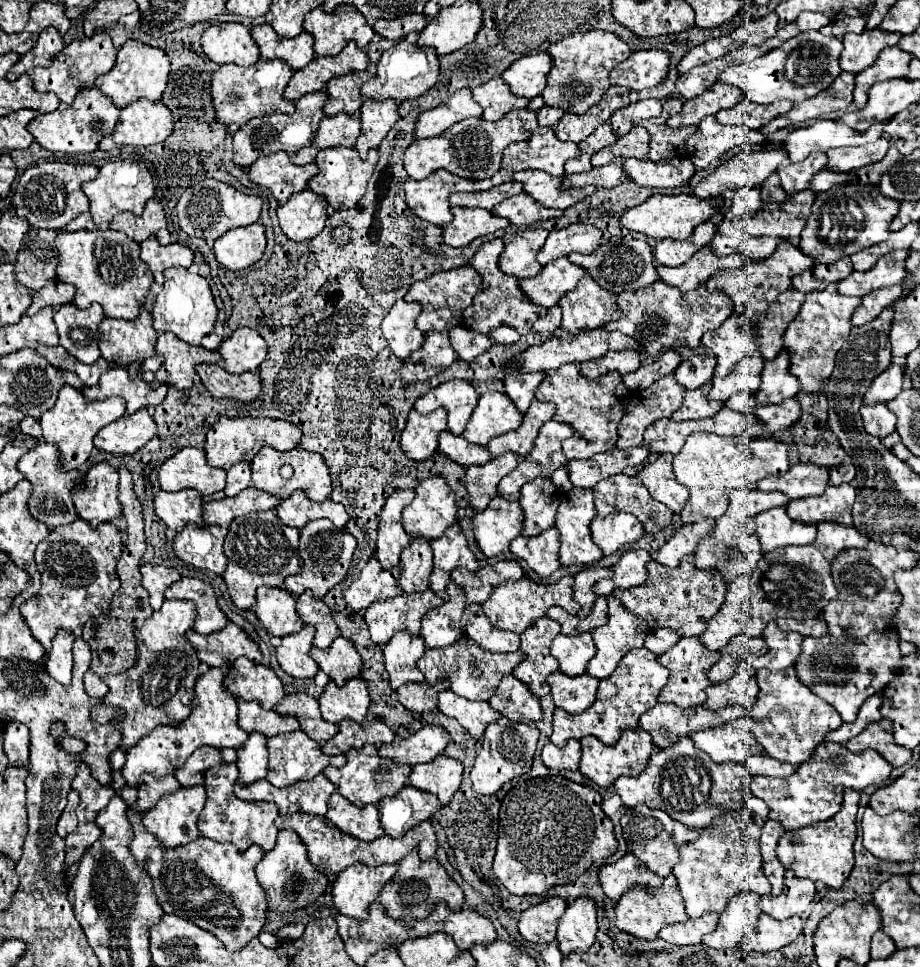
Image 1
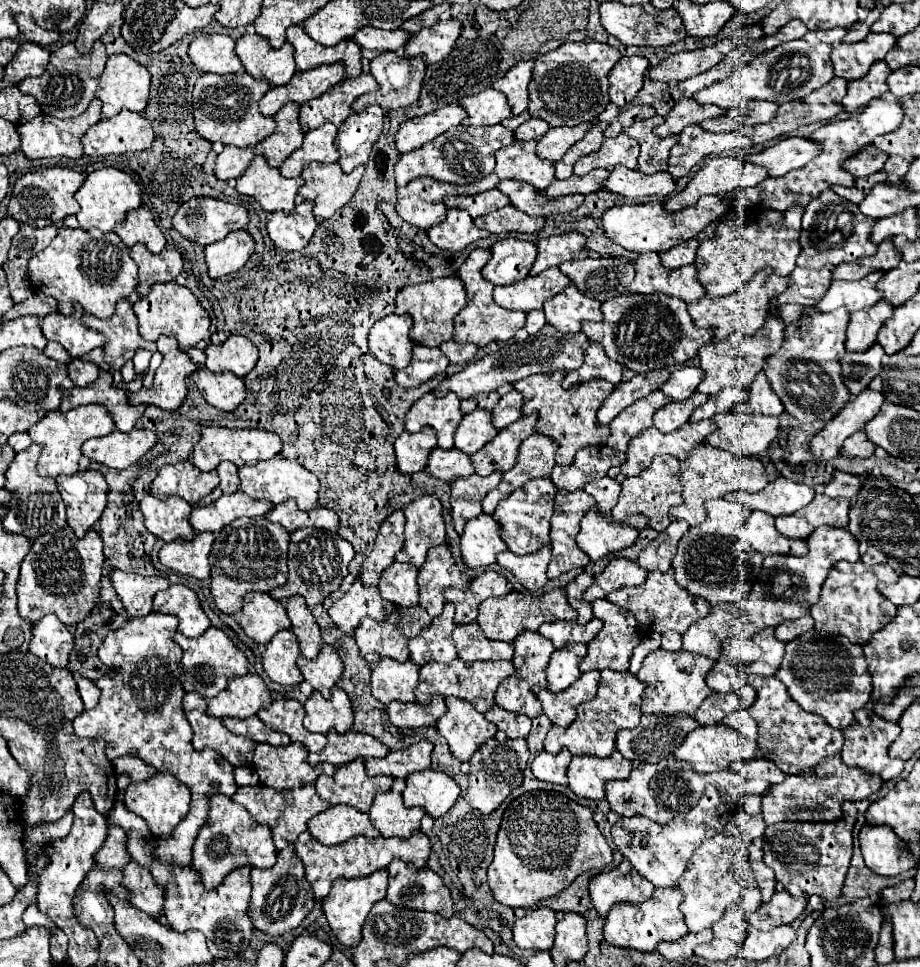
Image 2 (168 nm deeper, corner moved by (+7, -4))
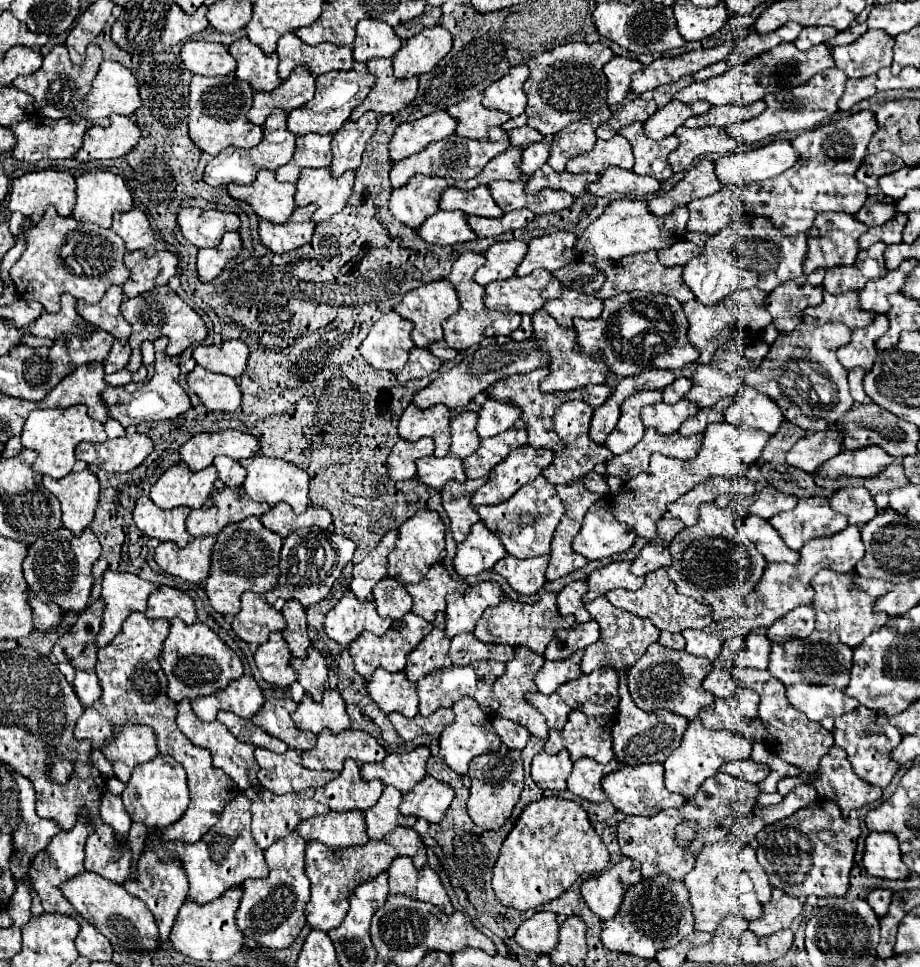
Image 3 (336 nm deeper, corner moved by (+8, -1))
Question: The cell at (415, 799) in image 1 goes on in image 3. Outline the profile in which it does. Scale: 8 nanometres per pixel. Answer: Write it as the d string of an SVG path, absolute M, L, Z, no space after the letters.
M386 786L376 806L366 810L366 826L368 826L368 836L372 840L380 840L396 826L414 826L418 818L400 814L398 810L400 800L402 800L402 794L396 788Z

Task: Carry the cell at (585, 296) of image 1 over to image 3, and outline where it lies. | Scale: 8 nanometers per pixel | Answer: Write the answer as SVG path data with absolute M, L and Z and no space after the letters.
M564 288L560 298L548 300L544 310L564 328L572 328L574 318L598 318L602 314L602 302L596 296L586 296Z

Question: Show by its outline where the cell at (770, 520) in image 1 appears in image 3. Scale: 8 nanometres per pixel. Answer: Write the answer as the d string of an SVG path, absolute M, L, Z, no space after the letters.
M746 516L740 530L750 538L750 542L754 542L766 562L798 562L798 552L792 552L784 540L780 540L780 534L766 520L760 520L760 516Z

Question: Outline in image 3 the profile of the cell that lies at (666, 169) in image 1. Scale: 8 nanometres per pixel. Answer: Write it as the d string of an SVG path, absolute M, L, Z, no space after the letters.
M608 168L598 182L588 184L588 192L596 196L606 196L612 192L618 194L632 194L632 196L644 196L660 190L660 182L650 176L640 176L632 170L622 170L622 168Z

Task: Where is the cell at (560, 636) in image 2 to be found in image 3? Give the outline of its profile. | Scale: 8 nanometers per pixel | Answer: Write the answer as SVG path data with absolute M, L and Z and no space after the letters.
M590 620L590 622L576 622L574 628L568 628L568 630L560 630L556 632L554 640L548 644L546 652L544 652L544 658L546 660L564 660L568 658L570 654L574 654L576 650L584 650L586 646L594 644L600 636L600 626Z

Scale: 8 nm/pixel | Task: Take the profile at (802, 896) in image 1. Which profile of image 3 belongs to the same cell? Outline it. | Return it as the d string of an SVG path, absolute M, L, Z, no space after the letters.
M784 894L782 898L770 900L768 904L764 904L762 910L764 910L762 916L758 920L750 922L750 930L756 936L770 936L778 930L790 928L794 918L802 912L802 904L798 898Z

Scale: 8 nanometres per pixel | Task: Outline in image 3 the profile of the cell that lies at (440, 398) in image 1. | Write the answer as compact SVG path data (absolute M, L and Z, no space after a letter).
M410 404L400 416L398 434L406 440L418 440L422 436L430 436L436 442L436 456L446 456L450 450L450 408L448 406L432 406L426 410Z

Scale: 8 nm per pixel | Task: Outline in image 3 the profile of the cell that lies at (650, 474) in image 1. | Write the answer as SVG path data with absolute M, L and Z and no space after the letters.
M712 422L708 424L702 440L702 448L692 460L676 460L666 458L662 454L652 454L648 470L628 480L622 490L612 496L612 512L618 522L628 524L636 530L638 536L646 540L654 540L658 534L658 520L666 512L666 504L676 502L682 494L686 494L692 486L712 478L712 476L744 476L746 470L758 462L762 448L770 440L768 432L760 430L744 430L740 426L728 424L728 422Z

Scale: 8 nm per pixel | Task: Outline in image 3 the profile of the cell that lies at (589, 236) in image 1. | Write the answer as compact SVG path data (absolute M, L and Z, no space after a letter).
M554 232L540 238L532 238L528 254L516 268L516 276L526 276L538 268L554 272L576 260L576 236L572 232Z

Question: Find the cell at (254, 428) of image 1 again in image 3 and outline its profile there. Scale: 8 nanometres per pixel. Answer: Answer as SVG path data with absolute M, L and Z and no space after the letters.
M224 430L216 434L194 434L182 448L182 460L190 466L192 472L204 470L212 464L212 460L220 454L230 456L234 460L252 458L260 454L260 438L252 434L244 434L238 430Z

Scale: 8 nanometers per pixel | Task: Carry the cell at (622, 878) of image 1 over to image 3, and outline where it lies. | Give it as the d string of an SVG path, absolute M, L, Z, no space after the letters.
M622 856L620 862L614 864L610 870L584 880L580 892L588 908L602 920L608 920L618 912L624 892L640 880L640 864L632 858Z

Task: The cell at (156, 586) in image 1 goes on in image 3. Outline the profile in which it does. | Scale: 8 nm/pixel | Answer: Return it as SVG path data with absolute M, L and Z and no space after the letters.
M106 572L102 576L102 598L106 602L106 612L102 630L96 636L96 644L108 644L116 636L116 632L120 632L128 614L146 612L148 596L154 590L158 590L158 584L142 580L136 574Z

